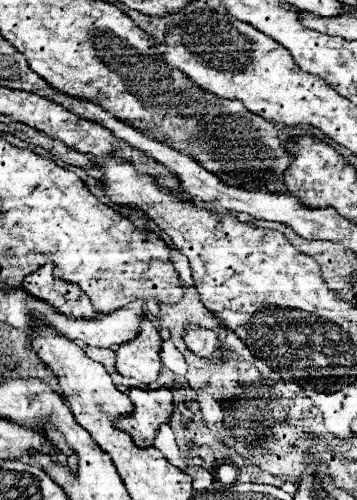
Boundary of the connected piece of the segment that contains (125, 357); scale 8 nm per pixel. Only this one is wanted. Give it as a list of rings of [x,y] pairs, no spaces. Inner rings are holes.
[[[143,316],[137,336],[117,348],[115,370],[123,376],[131,376],[143,384],[149,384],[157,378],[161,370],[159,350],[161,336],[155,330],[153,322],[147,316]]]

